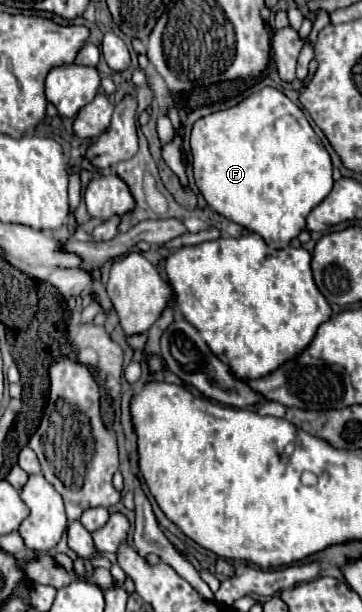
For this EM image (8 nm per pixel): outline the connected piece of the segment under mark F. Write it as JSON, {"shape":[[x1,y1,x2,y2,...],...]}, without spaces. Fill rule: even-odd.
{"shape":[[261,88,243,102,199,118,191,130,193,176,207,204,223,218,259,234,269,246,285,248,305,228,307,214,333,188,331,158,297,104,275,88]]}

